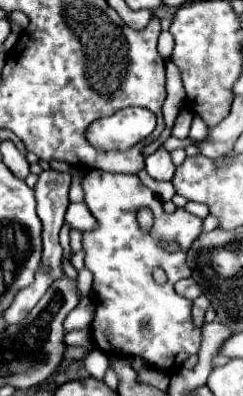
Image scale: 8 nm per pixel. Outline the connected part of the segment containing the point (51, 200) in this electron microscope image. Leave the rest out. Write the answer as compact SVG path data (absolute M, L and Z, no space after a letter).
M43 170L39 174L39 182L35 184L37 216L43 224L43 266L51 268L55 280L59 278L59 264L63 254L59 244L59 230L69 206L69 184L71 176L57 170Z

